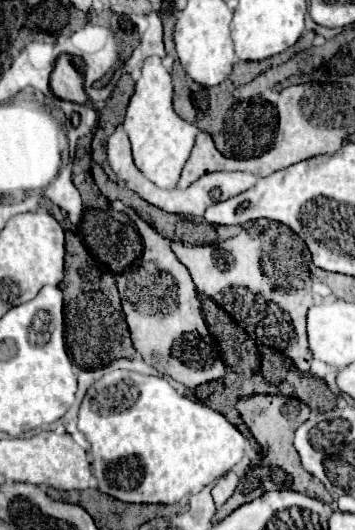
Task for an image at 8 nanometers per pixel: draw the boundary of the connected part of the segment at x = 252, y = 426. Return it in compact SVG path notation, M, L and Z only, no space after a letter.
M254 394L254 396L238 400L236 408L238 408L242 420L246 422L246 426L248 426L250 434L256 438L256 442L262 446L262 460L258 466L250 468L246 472L246 476L242 476L242 482L238 484L238 488L234 490L230 500L218 510L218 514L230 514L236 508L240 508L242 504L252 502L254 498L262 496L262 492L268 492L268 490L296 490L296 492L308 494L312 498L326 496L326 488L322 486L322 482L318 482L312 474L306 474L306 470L302 470L302 464L298 462L298 452L294 450L294 444L292 444L296 426L306 420L306 412L302 412L300 406L306 406L306 404L296 398L290 398L290 396Z

